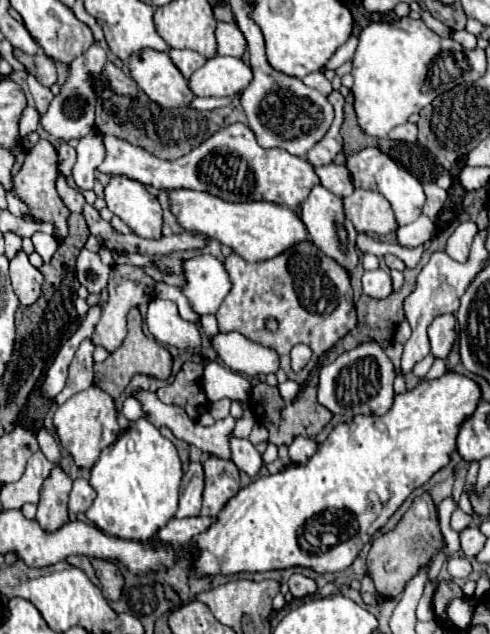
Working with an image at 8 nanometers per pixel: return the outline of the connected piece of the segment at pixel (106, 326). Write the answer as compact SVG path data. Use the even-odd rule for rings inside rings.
M114 265L112 273L110 273L110 283L108 283L108 303L102 309L102 317L94 329L92 341L100 347L104 347L106 351L114 351L122 345L124 337L126 337L126 315L134 305L140 303L148 303L154 297L154 279L150 275L146 275L146 271L142 267L134 267L134 265Z

